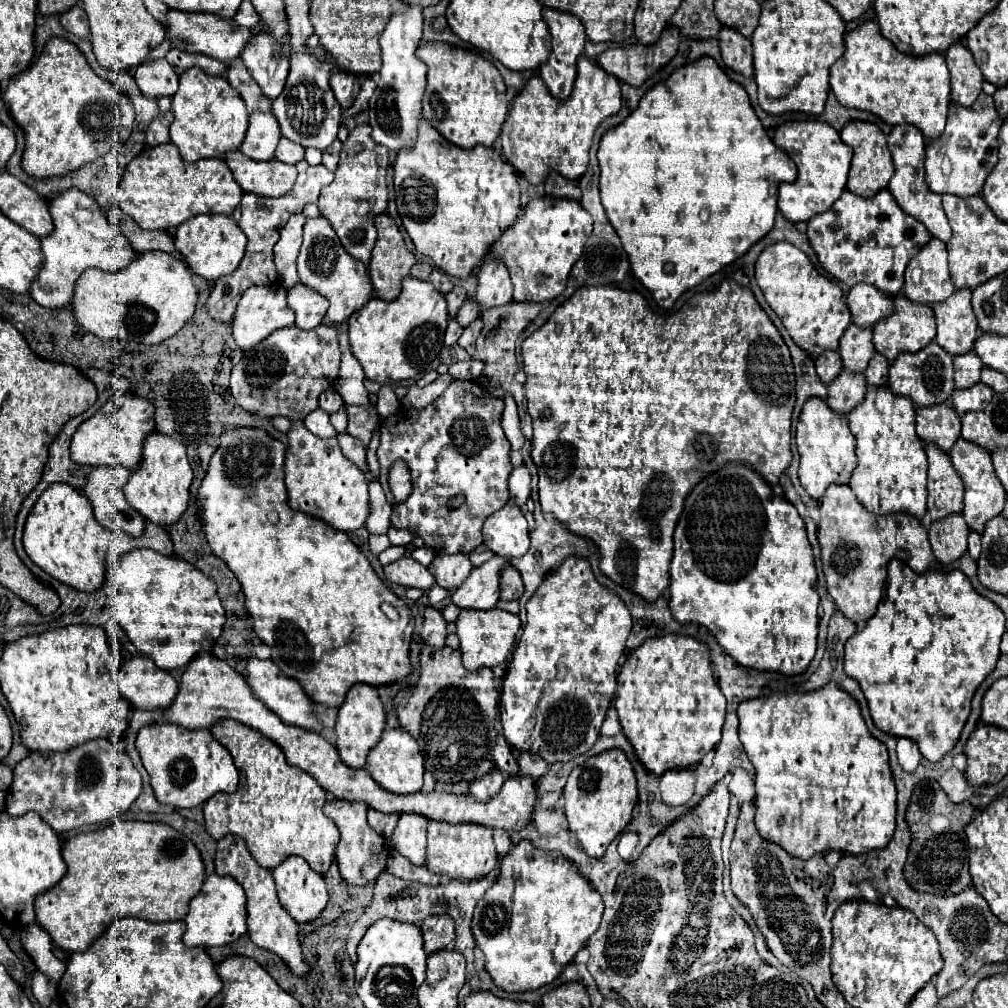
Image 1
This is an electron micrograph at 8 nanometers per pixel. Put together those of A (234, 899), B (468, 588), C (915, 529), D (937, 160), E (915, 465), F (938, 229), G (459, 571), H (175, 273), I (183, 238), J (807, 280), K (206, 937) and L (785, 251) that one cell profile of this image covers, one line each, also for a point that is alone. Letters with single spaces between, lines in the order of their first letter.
A K
B
C
D
E
F
G
H
I
J L

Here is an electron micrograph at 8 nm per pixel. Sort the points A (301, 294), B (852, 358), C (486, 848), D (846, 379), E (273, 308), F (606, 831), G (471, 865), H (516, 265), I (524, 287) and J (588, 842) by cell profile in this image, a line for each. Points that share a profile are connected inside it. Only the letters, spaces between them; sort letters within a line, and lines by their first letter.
A
B
C G
D
E
F J
H I

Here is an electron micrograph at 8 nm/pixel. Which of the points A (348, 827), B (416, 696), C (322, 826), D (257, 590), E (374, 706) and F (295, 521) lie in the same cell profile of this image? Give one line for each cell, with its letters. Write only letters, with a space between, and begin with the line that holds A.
A
B
C
D F
E

